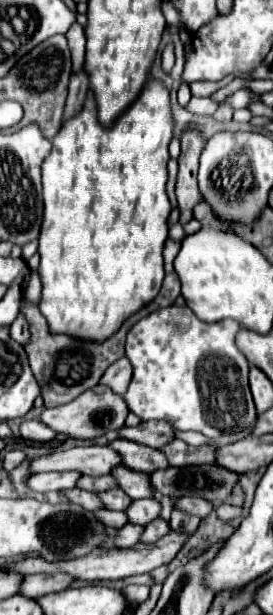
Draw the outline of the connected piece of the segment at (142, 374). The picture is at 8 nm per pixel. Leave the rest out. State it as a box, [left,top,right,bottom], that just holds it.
[123,304,257,438]

